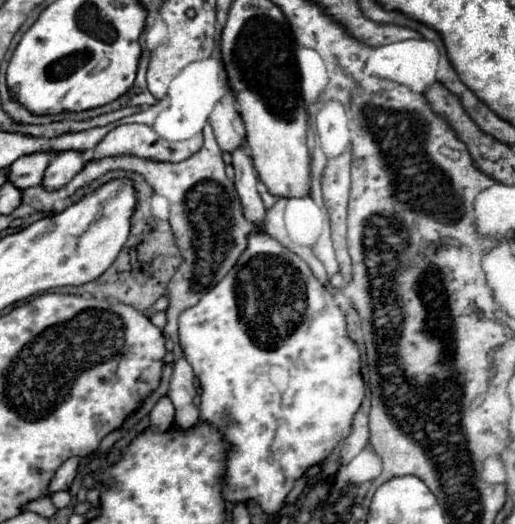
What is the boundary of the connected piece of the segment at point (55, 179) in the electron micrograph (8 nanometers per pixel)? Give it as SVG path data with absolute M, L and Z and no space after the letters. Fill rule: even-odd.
M61 151L59 155L55 155L53 163L49 163L45 177L43 177L43 187L49 187L49 189L63 187L83 167L85 167L85 153L83 151Z

